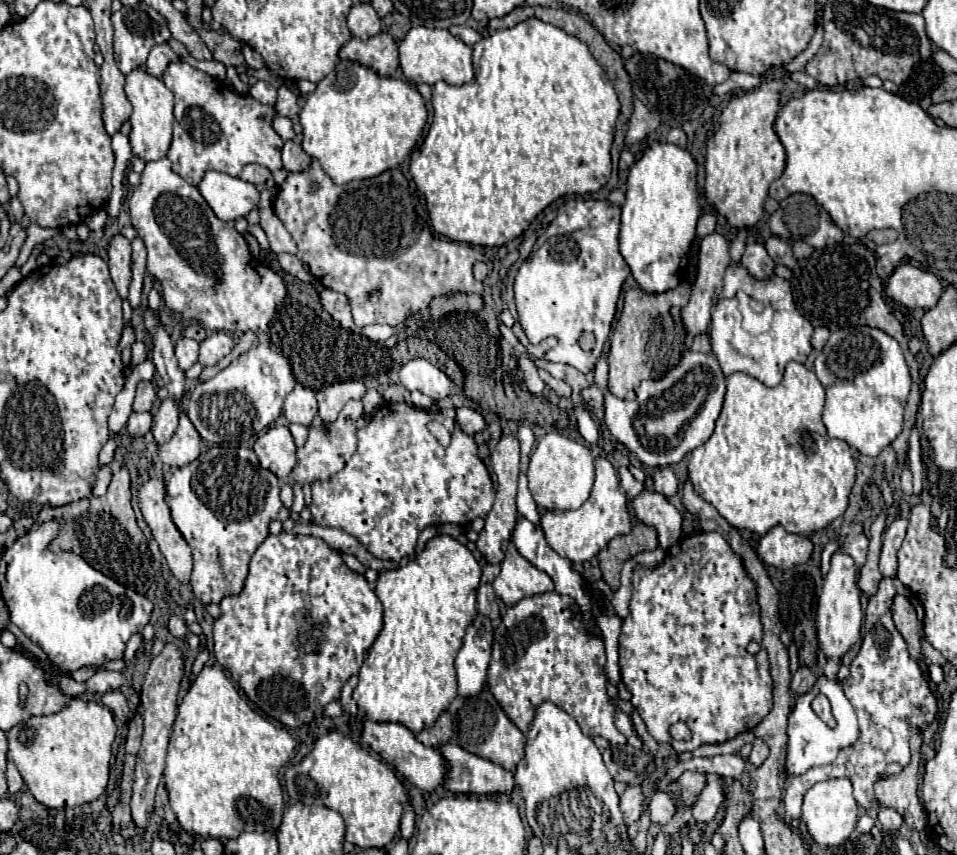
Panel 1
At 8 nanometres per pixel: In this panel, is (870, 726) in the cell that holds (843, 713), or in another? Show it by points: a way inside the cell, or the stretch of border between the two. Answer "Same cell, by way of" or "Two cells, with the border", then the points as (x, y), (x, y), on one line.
Two cells, with the border (826, 766), (835, 761), (838, 753), (843, 748), (848, 748), (855, 744), (860, 736), (855, 709), (845, 696), (840, 681)

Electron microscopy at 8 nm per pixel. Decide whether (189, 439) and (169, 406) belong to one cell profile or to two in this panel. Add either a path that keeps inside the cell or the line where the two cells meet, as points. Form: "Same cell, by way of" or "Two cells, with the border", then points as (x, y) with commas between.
Two cells, with the border (156, 443), (162, 444), (168, 442), (173, 437), (173, 434), (175, 434), (175, 432), (177, 431), (179, 417), (183, 410)

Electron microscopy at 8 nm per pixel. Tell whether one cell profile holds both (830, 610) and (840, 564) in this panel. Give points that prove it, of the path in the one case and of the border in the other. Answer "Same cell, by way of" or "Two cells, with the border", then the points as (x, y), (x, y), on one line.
Same cell, by way of (829, 608)

